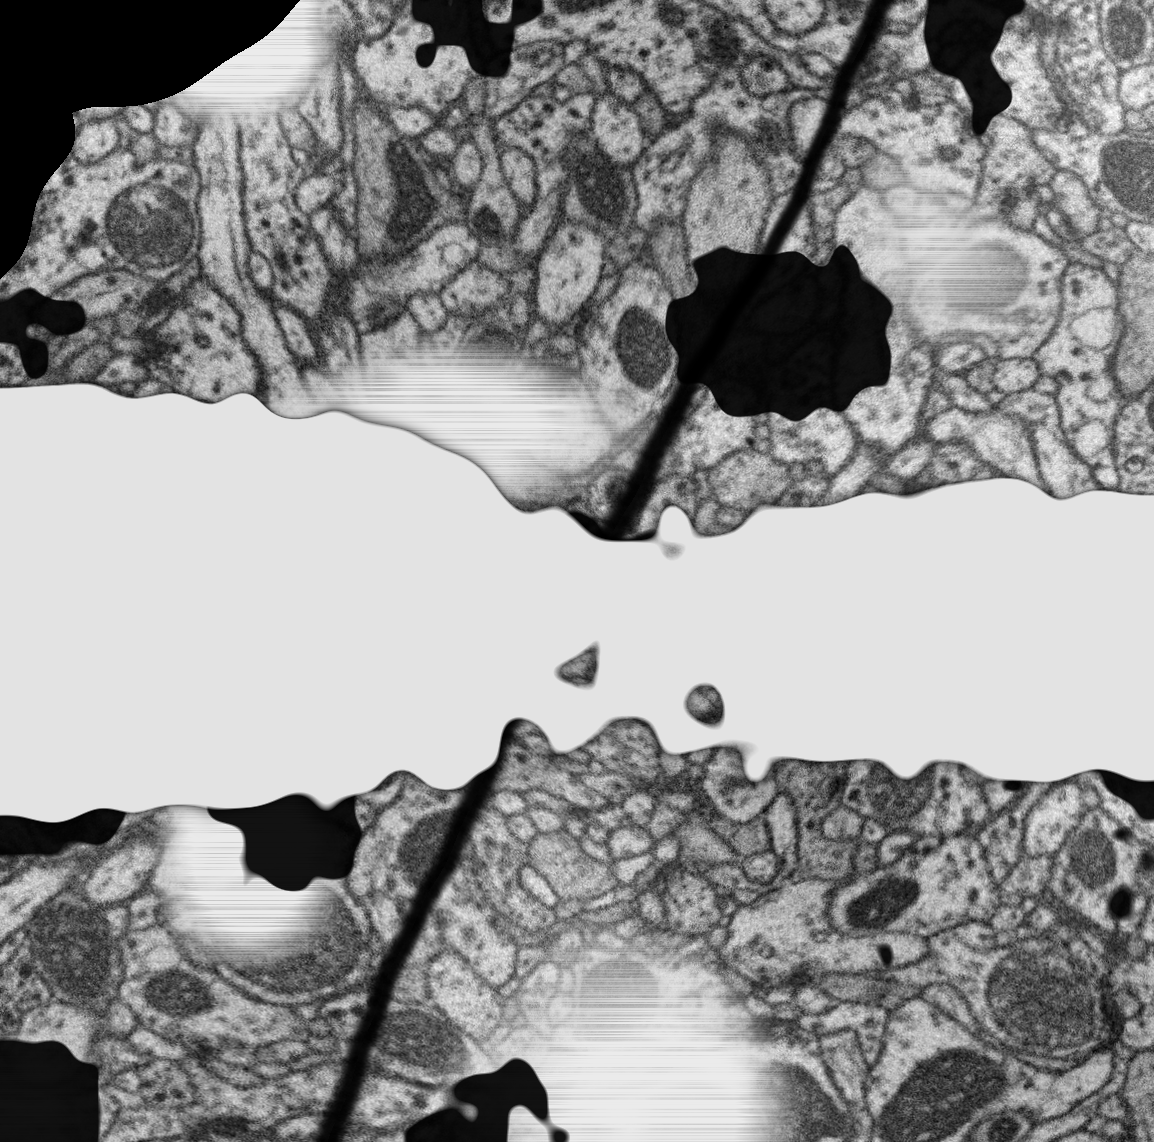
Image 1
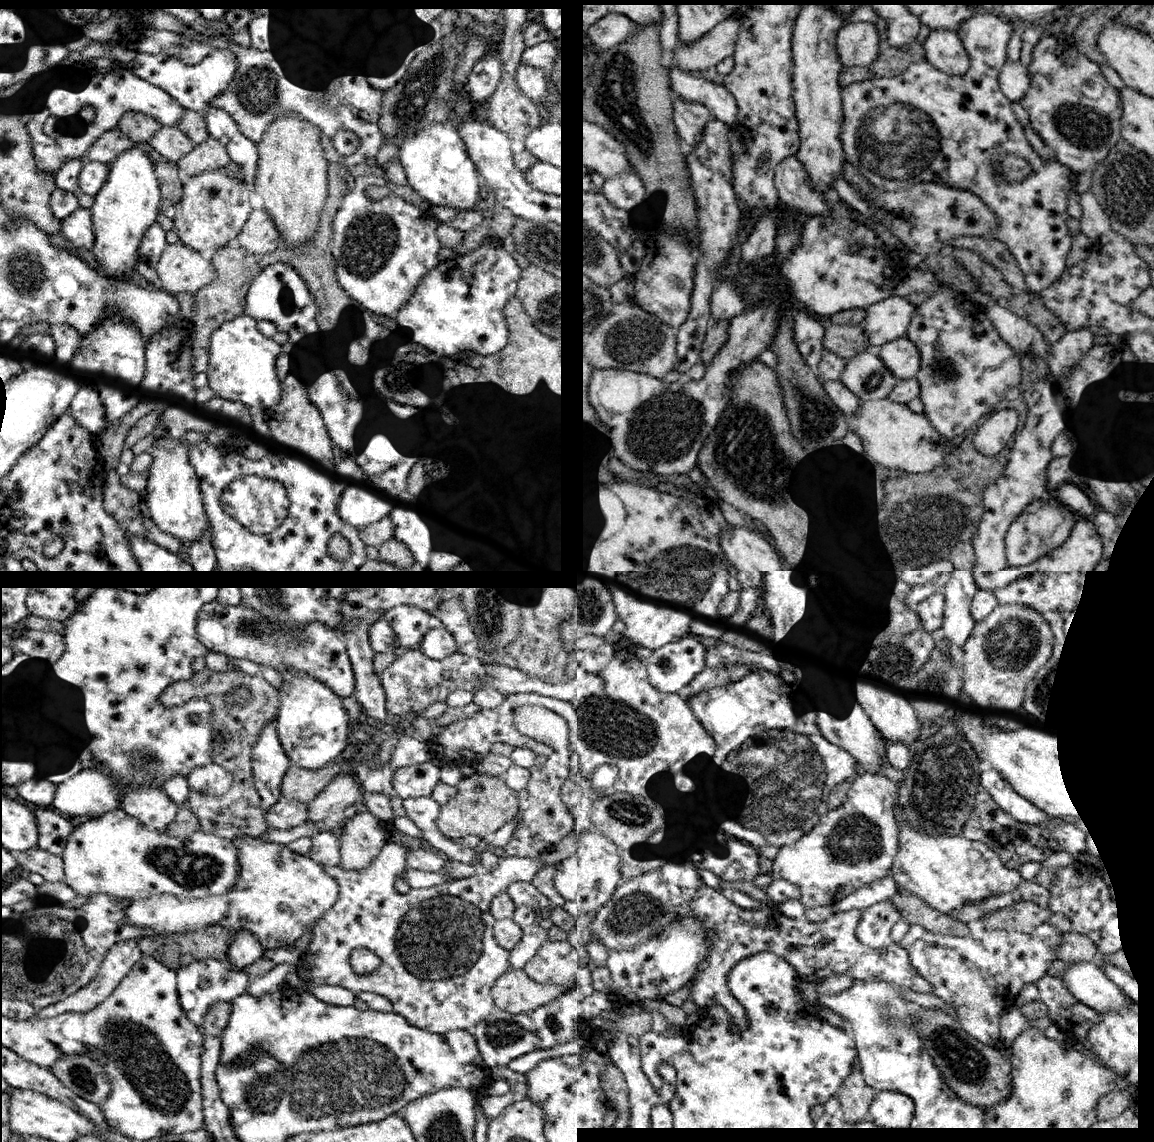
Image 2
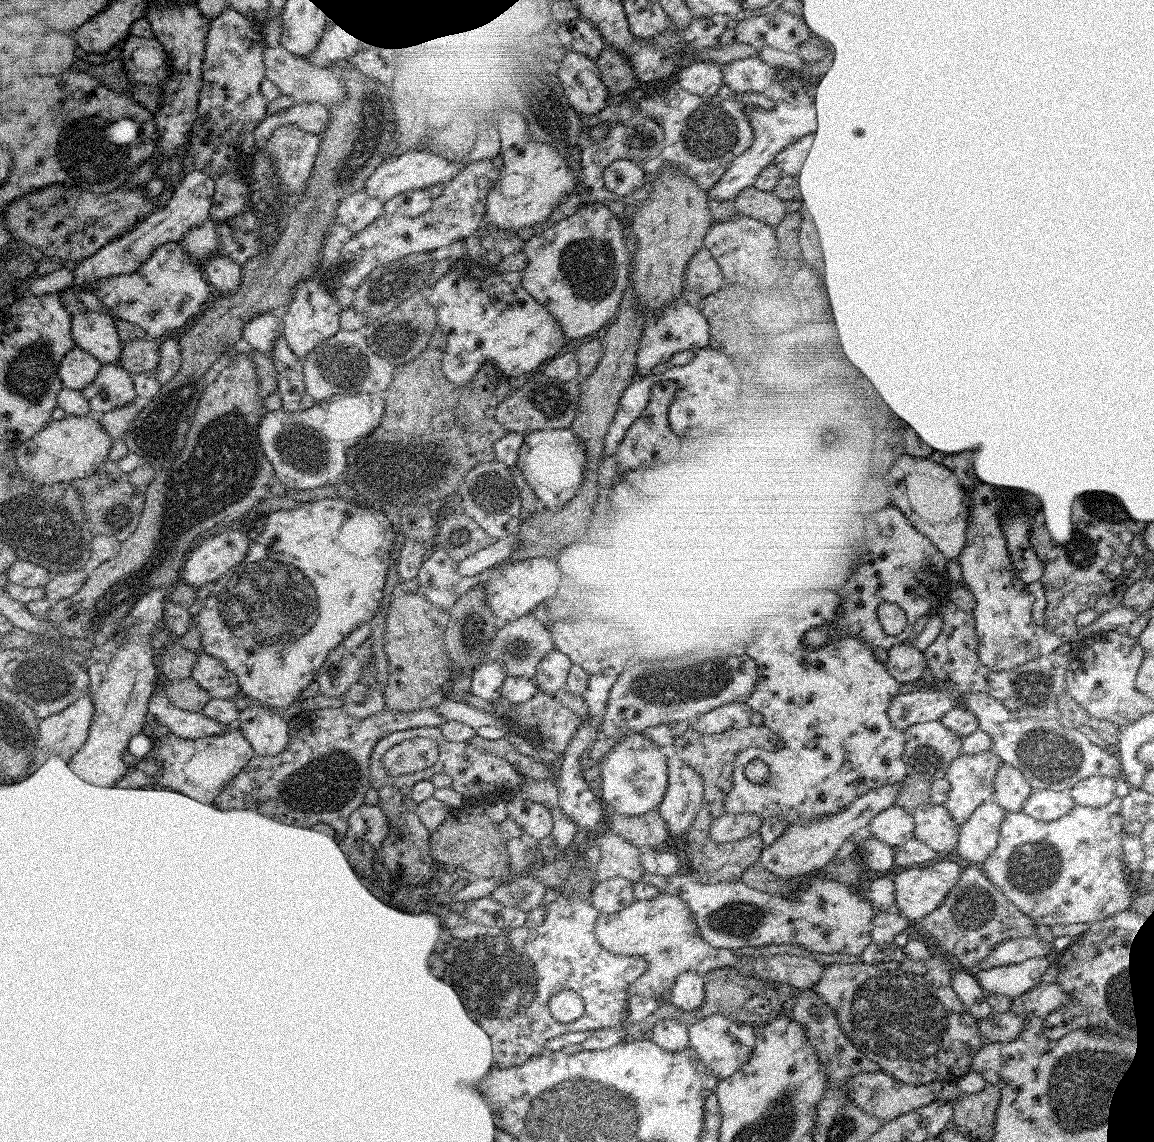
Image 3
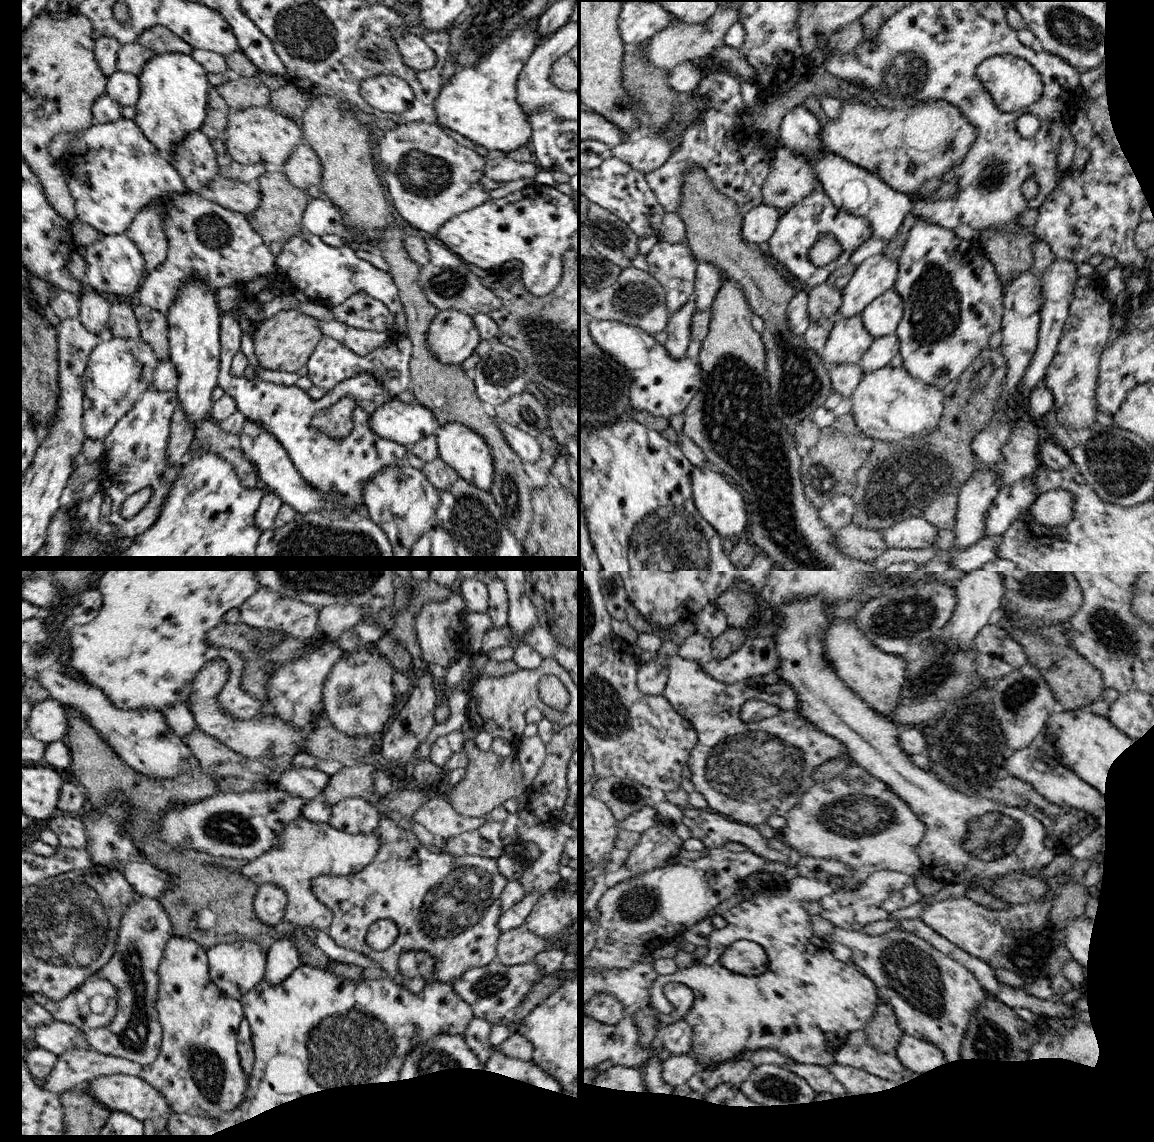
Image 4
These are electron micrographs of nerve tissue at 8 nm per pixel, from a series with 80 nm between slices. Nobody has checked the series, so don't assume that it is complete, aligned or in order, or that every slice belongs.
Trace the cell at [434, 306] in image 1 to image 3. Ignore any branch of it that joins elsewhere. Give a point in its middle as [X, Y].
[359, 211]

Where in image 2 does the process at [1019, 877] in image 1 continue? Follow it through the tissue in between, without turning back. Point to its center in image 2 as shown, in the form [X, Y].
[37, 860]

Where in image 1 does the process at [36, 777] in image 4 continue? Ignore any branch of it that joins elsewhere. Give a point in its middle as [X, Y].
[1047, 826]

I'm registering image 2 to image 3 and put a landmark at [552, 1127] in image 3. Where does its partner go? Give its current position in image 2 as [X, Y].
[372, 1086]

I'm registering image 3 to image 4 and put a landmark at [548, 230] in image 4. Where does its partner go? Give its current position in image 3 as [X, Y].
[459, 314]

